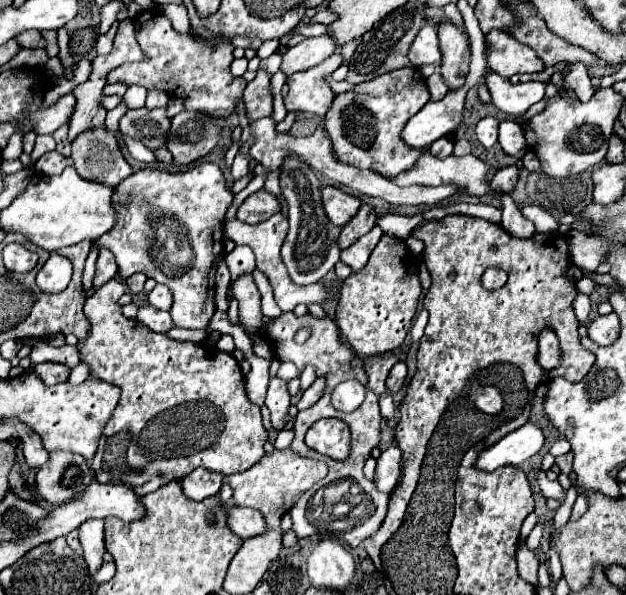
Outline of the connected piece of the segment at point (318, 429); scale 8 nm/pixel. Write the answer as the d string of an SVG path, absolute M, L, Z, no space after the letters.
M337 418L319 420L309 428L305 444L333 460L347 460L351 454L351 430L343 420Z

